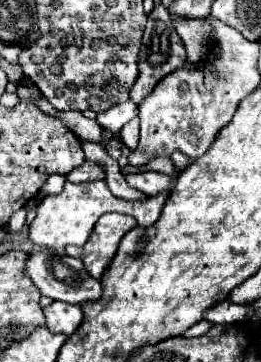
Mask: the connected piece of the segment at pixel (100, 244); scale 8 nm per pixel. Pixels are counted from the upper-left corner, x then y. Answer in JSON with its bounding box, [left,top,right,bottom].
[65,213,137,279]

